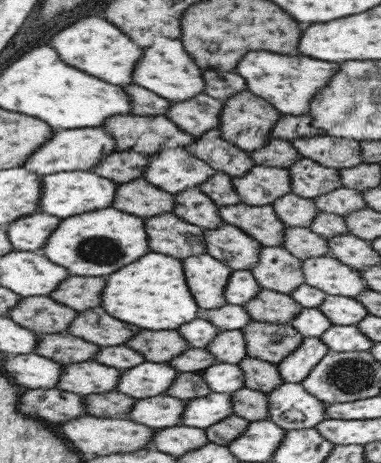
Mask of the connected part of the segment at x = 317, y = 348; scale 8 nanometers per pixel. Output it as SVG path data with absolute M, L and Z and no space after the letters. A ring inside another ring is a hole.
M302 337L300 345L275 366L284 383L300 384L327 352L319 337Z

